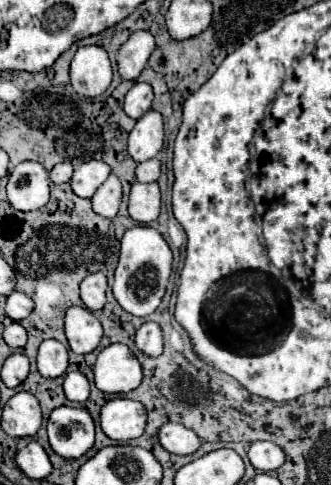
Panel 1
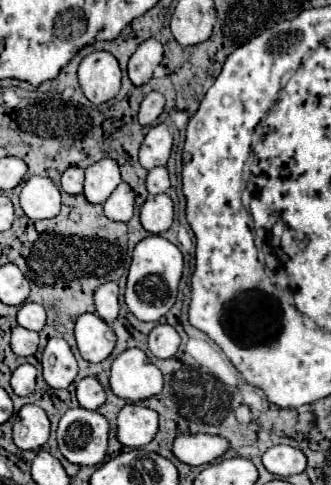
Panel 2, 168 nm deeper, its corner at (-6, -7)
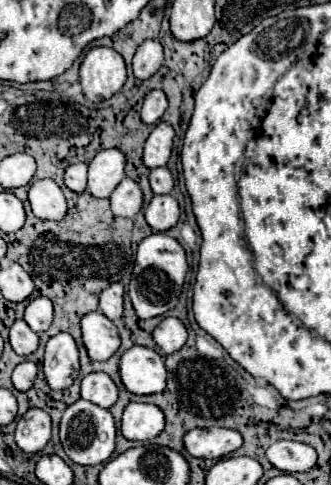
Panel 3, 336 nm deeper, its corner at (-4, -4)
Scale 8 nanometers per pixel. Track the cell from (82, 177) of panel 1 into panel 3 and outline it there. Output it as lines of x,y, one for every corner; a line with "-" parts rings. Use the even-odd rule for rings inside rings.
116,148
98,152
88,164
88,192
94,198
108,198
124,178
124,154

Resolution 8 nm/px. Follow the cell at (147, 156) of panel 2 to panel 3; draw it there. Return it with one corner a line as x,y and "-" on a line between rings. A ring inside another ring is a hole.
158,122
156,128
150,132
144,144
144,164
148,168
158,168
166,166
170,152
172,152
172,142
174,142
174,128
166,122

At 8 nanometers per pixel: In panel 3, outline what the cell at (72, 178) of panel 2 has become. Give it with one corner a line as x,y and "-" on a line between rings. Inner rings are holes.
72,164
66,168
64,174
64,184
74,190
74,192
84,192
86,190
86,164

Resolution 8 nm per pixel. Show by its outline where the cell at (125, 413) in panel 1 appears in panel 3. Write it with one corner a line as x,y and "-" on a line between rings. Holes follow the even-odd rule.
130,402
122,414
122,436
126,440
152,440
164,428
164,414
154,404

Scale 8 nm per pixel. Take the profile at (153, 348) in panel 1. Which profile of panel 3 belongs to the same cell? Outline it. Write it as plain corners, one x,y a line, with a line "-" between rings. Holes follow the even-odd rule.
164,318
154,330
154,342
162,348
164,354
172,354
180,350
188,338
184,324
178,318

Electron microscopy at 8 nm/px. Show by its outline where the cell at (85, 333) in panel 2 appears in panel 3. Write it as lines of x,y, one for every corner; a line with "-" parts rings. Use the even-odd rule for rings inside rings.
88,312
82,320
82,342
90,360
108,360
120,346
118,328
102,312

